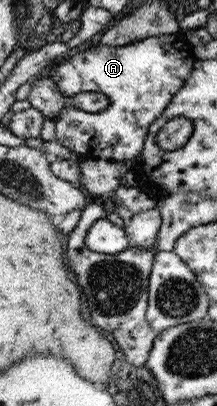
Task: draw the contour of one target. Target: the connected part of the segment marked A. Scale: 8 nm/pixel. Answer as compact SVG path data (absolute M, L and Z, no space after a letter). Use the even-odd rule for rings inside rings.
M183 33L173 35L150 37L123 47L103 45L100 43L79 52L70 60L58 65L52 70L50 77L59 84L60 90L65 95L76 96L85 92L104 93L111 98L111 105L102 112L91 113L87 110L77 110L73 105L68 105L57 122L57 139L80 153L87 160L133 160L144 153L150 129L174 103L175 96L187 85L191 72L194 71L193 46L187 42Z

